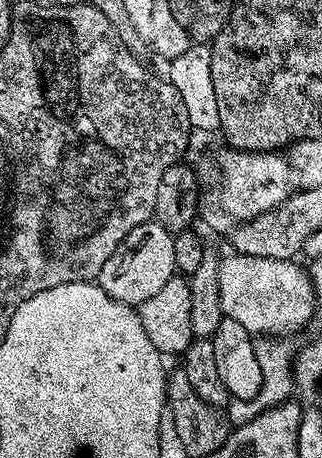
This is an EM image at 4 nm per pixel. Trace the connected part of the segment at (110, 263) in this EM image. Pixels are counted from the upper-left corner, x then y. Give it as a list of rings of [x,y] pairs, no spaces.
[[[151,221],[132,229],[132,233],[124,237],[116,253],[104,261],[104,269],[100,269],[96,282],[104,289],[104,293],[108,293],[108,297],[137,309],[169,279],[175,278],[177,271],[174,235],[164,229],[164,225]]]

